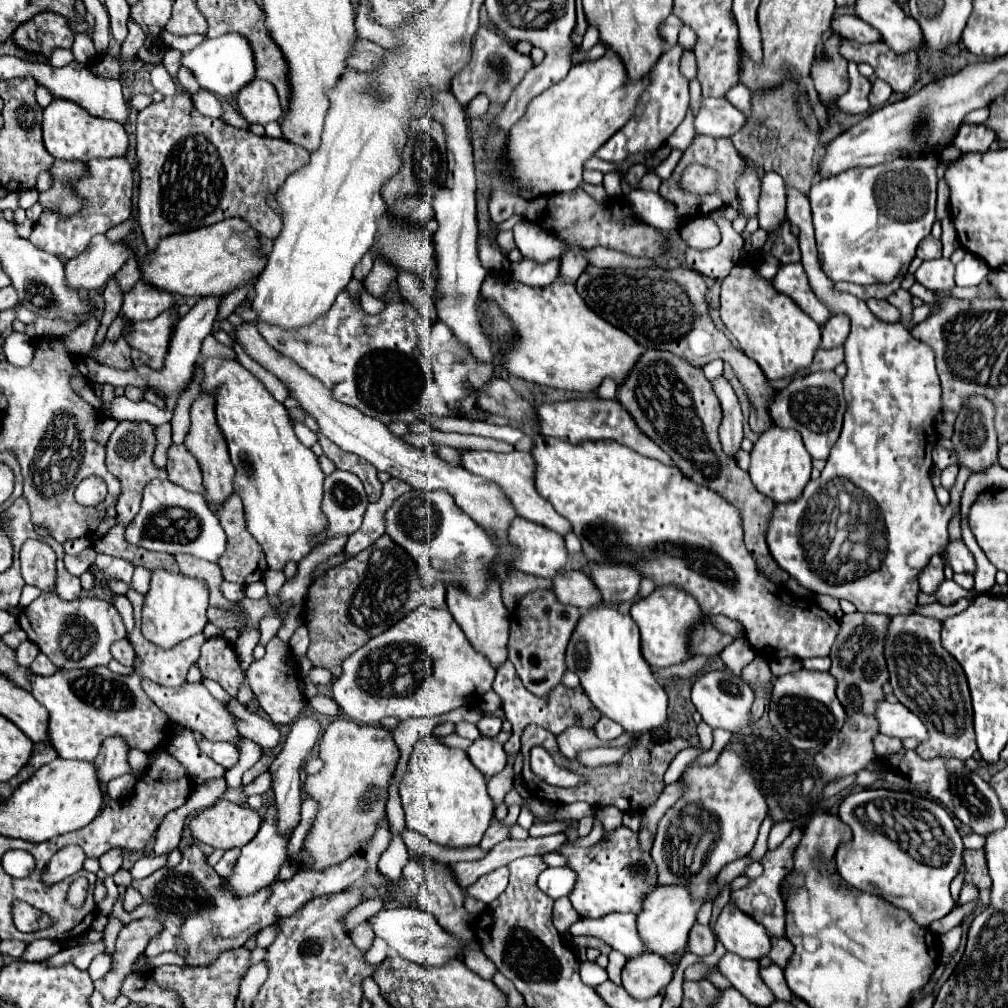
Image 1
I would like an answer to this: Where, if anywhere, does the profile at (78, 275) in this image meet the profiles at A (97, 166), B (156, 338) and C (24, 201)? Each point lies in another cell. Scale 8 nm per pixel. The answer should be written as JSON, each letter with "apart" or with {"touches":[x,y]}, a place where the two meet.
{"A":{"touches":[87,246]},"B":"apart","C":"apart"}

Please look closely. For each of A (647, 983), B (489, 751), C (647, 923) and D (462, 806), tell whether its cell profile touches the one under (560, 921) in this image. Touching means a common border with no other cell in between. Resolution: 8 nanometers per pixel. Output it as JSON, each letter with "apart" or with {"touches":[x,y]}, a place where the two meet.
{"A":"apart","B":"apart","C":"apart","D":"apart"}

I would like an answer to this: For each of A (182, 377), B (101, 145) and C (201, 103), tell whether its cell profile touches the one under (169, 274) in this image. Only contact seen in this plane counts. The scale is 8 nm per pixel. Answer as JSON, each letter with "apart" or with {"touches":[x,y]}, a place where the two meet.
{"A":{"touches":[210,295]},"B":"apart","C":"apart"}

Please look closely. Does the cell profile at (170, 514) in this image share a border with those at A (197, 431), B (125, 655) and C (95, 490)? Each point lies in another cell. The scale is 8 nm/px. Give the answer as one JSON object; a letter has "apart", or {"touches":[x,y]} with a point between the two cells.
{"A":{"touches":[206,501]},"B":"apart","C":"apart"}

